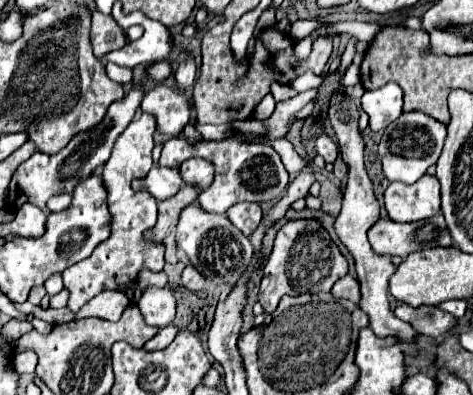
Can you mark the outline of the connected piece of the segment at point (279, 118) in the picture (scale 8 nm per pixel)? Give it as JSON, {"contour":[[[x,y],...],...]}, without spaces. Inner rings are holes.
{"contour":[[[307,90],[307,92],[301,92],[297,94],[295,98],[287,100],[287,102],[279,102],[275,112],[271,114],[271,118],[263,120],[269,128],[269,134],[267,138],[283,138],[289,130],[289,120],[295,112],[299,112],[307,102],[311,102],[315,98],[315,90]]]}

